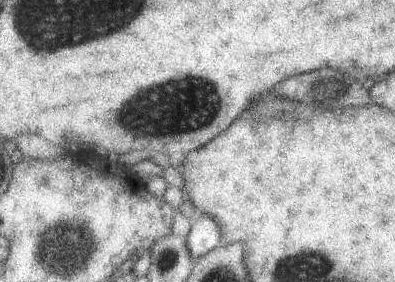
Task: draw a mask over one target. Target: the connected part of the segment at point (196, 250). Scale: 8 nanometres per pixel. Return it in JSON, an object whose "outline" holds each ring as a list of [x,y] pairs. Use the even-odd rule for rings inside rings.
{"outline":[[[203,212],[196,213],[191,218],[191,231],[187,235],[186,242],[195,262],[203,255],[224,245],[219,223]]]}

